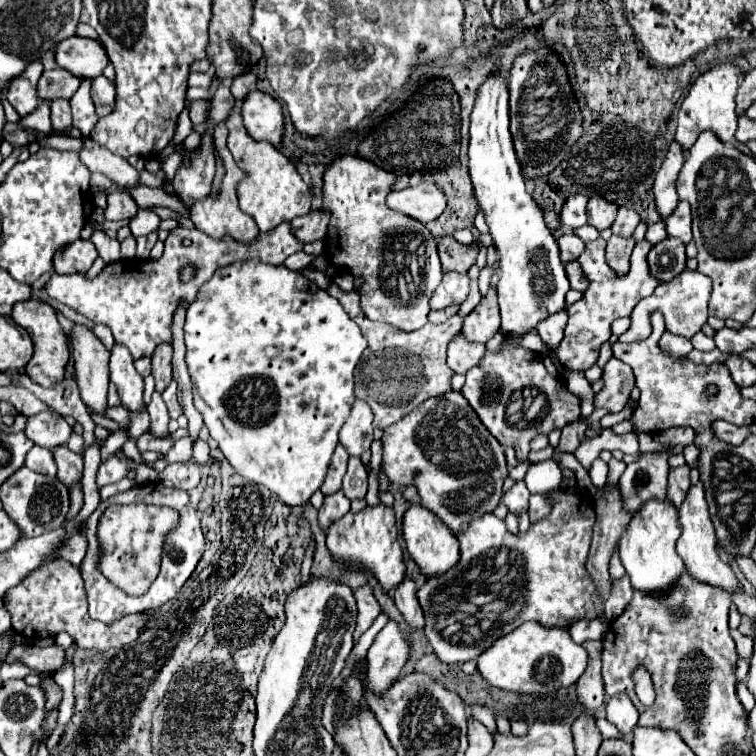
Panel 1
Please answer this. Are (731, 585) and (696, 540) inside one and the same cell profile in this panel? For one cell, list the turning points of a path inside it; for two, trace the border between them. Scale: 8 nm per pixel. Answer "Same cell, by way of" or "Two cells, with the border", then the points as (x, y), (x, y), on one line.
Same cell, by way of (721, 577)

